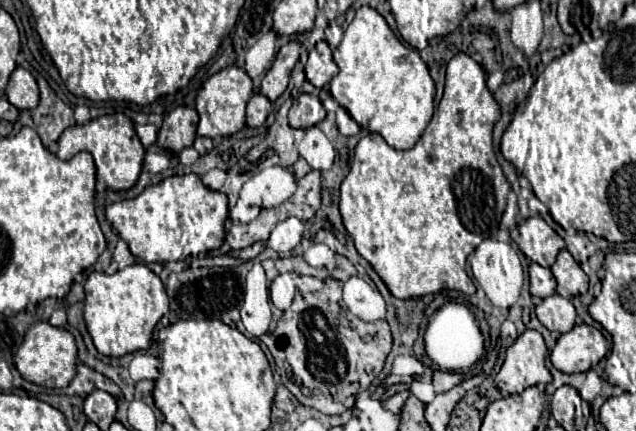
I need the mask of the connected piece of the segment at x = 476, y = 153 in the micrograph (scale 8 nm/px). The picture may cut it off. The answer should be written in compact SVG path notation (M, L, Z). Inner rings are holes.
M457 53L447 65L445 93L435 109L435 115L413 149L397 151L377 133L365 135L357 143L351 169L341 183L339 211L359 255L367 259L397 299L405 301L423 297L439 293L441 289L453 289L465 295L475 293L475 285L465 271L465 261L483 239L495 237L507 207L507 195L511 193L491 143L497 119L499 105L485 85L483 67L469 55Z

